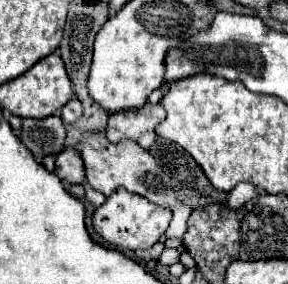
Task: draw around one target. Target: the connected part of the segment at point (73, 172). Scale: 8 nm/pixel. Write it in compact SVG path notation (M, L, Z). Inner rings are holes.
M72 148L62 150L62 152L56 156L56 170L54 170L54 174L56 174L60 180L68 182L68 184L80 184L80 182L86 178L80 154L78 154L76 150L72 150Z

